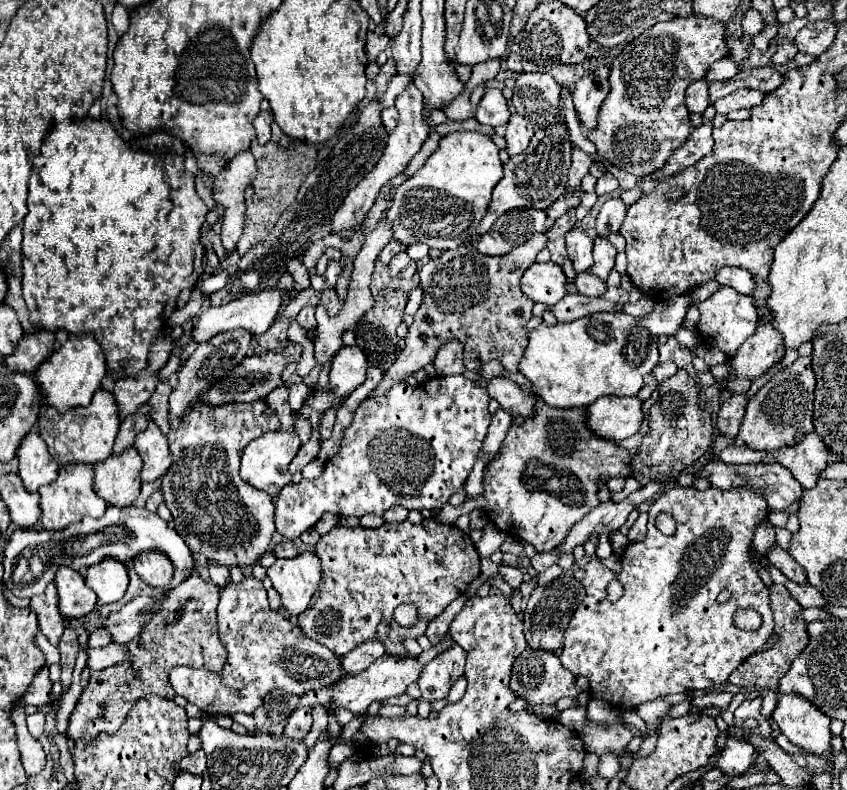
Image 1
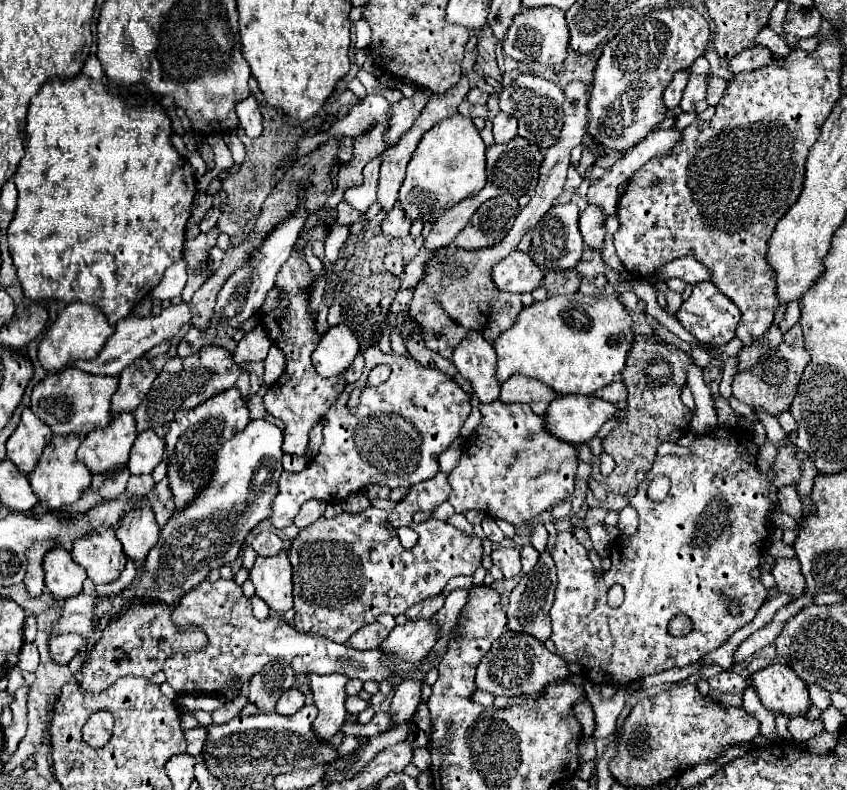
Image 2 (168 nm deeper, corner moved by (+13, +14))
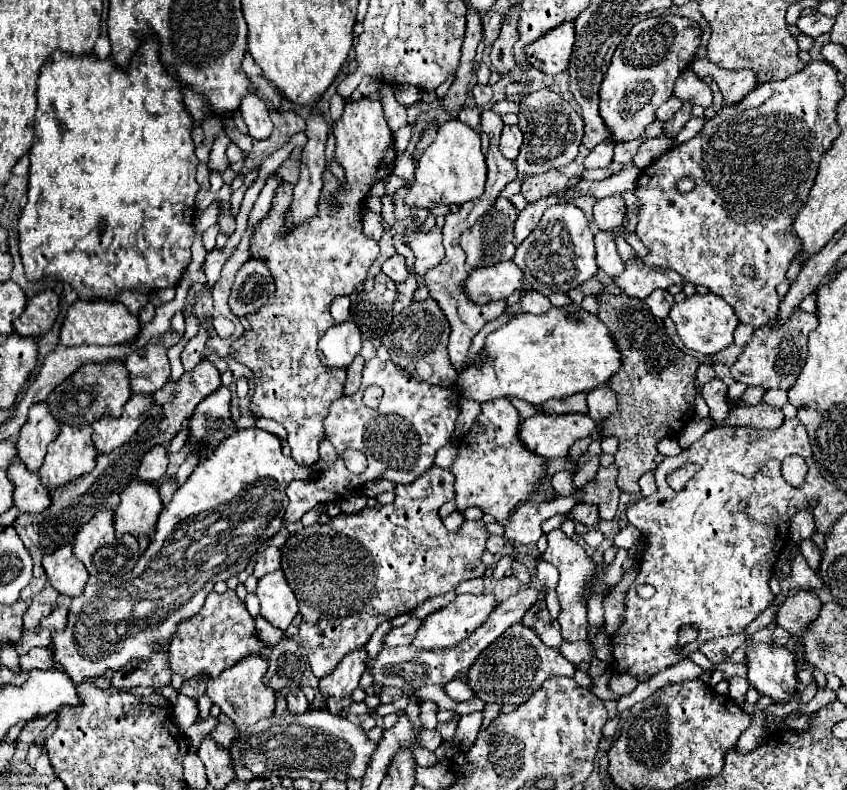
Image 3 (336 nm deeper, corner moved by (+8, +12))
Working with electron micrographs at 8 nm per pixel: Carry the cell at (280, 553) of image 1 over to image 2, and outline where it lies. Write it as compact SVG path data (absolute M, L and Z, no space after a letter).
M261 532L253 538L251 546L259 556L275 556L283 548L283 540L273 532Z

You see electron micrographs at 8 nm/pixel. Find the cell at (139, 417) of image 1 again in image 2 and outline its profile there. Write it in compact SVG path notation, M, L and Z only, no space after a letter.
M137 358L123 374L119 376L119 388L113 394L111 400L111 414L119 416L123 412L135 412L135 408L143 402L147 392L153 386L153 380L157 378L153 364L145 358Z

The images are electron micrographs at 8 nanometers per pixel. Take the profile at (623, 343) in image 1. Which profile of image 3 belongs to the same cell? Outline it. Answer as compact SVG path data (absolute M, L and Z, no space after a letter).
M568 304L564 308L550 308L546 314L520 314L512 318L506 326L486 336L484 348L482 348L484 360L472 364L468 370L464 370L458 376L458 388L462 396L476 400L476 402L488 402L494 398L520 398L530 404L544 404L552 398L568 398L578 392L594 390L610 380L612 374L620 368L620 352L616 350L616 344L612 340L612 334L604 324L600 324L600 318L596 314L590 314L580 308L580 304Z

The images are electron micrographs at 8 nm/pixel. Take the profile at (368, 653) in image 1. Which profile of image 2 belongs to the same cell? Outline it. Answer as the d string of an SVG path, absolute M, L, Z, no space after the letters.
M373 622L373 624L367 624L363 628L359 628L347 642L349 648L355 648L355 650L371 650L371 648L377 648L377 644L387 638L387 630L379 624L379 622Z

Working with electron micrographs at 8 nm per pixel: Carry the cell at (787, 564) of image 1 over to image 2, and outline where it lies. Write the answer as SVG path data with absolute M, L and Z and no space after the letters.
M777 558L771 574L777 580L779 592L789 592L793 594L793 598L803 596L805 578L801 574L801 566L797 558Z

